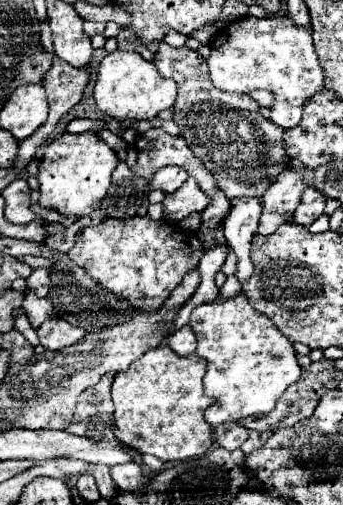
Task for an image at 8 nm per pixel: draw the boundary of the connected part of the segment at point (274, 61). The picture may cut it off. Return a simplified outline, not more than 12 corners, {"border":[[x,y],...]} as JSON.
{"border":[[241,17],[211,41],[221,91],[271,91],[291,129],[323,87],[311,31]]}

